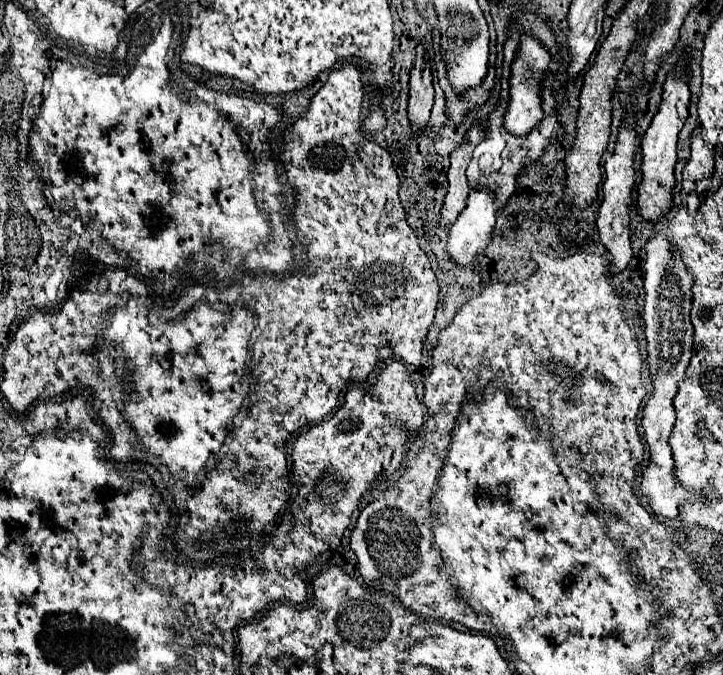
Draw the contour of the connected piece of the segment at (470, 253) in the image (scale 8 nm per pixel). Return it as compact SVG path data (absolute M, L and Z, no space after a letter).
M472 189L466 209L458 215L450 227L446 251L458 267L472 265L480 251L490 243L490 235L496 221L494 193L488 189Z

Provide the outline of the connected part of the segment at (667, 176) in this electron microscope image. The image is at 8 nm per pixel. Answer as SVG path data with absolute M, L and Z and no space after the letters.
M680 67L680 71L676 73L676 77L670 77L666 81L664 87L664 95L662 95L662 107L658 111L658 115L654 117L652 125L648 127L648 131L642 137L642 183L638 185L638 197L636 197L636 207L638 207L638 215L646 221L646 223L656 223L660 217L664 217L672 203L672 189L674 189L674 165L676 165L676 143L678 143L678 133L688 117L688 105L690 105L690 89L682 79L682 71L686 67Z

